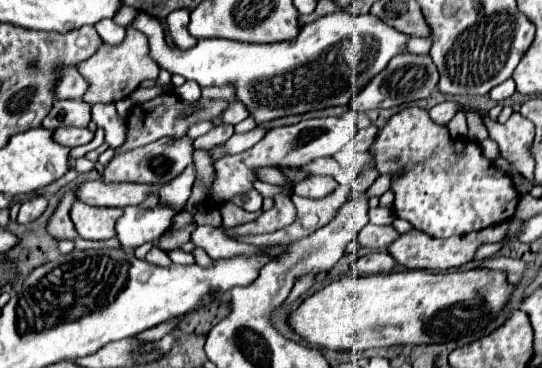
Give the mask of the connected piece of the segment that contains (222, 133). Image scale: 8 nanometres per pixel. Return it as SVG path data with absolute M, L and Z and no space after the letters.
M223 123L223 125L217 125L211 133L207 133L207 135L203 135L203 137L195 139L195 141L193 141L193 147L195 147L195 149L205 149L205 151L209 151L211 147L215 147L215 145L227 141L233 133L235 133L235 131L233 131L233 125L225 125L225 123Z

